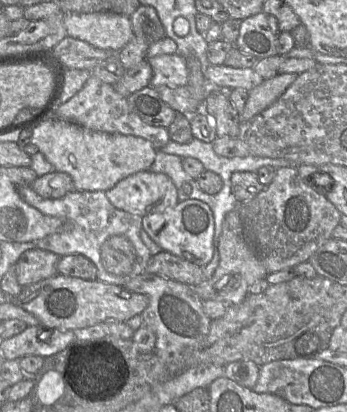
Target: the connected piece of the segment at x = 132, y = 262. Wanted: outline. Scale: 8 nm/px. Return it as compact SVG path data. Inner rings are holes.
M16 186L20 198L45 215L58 217L70 223L66 232L50 234L36 241L36 248L48 250L60 257L82 254L97 268L97 279L104 283L123 285L147 271L152 256L140 238L142 218L115 208L103 191L73 191L62 198L45 199L30 186Z

